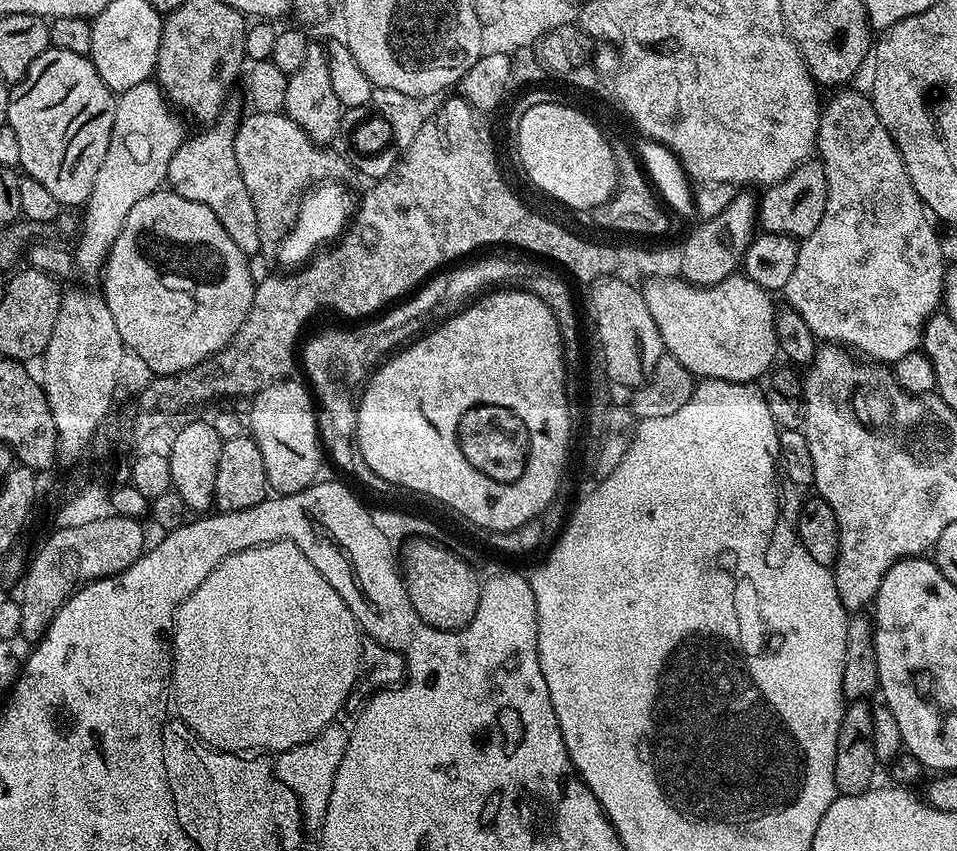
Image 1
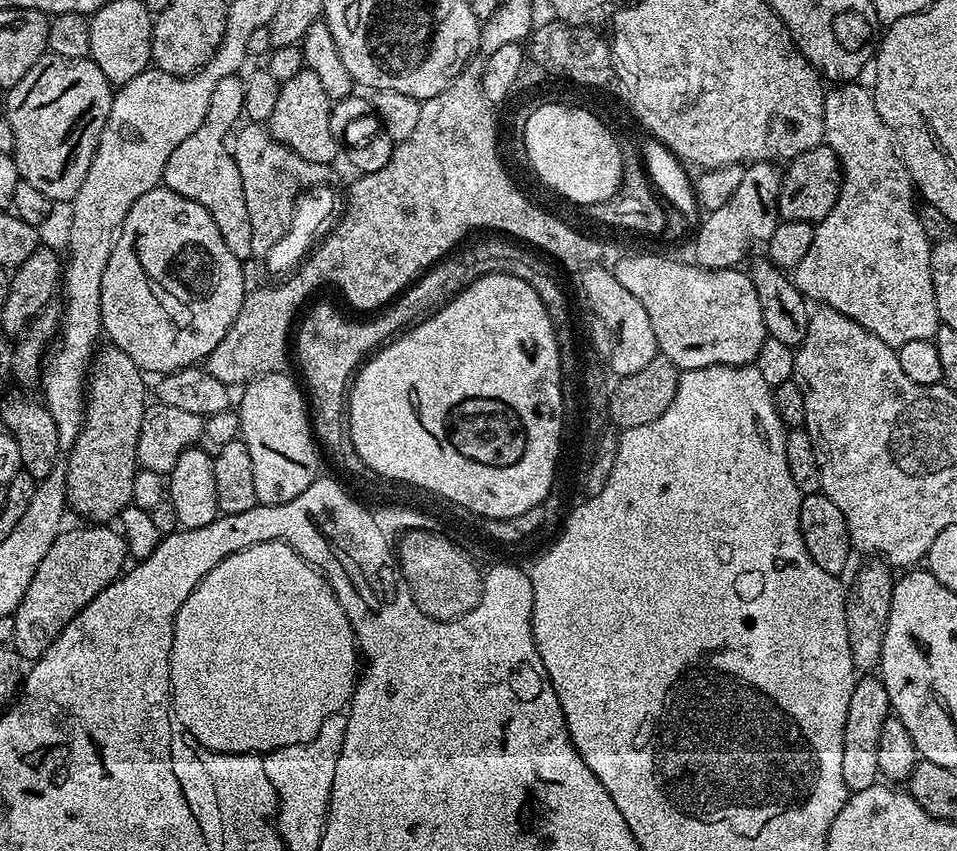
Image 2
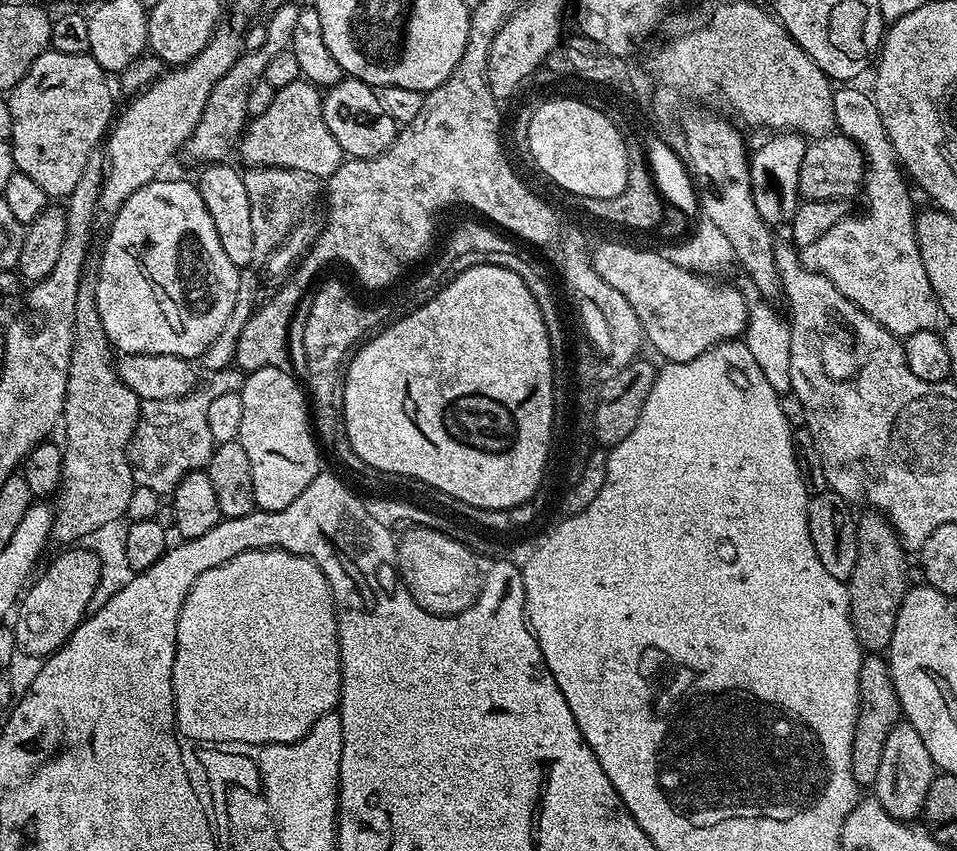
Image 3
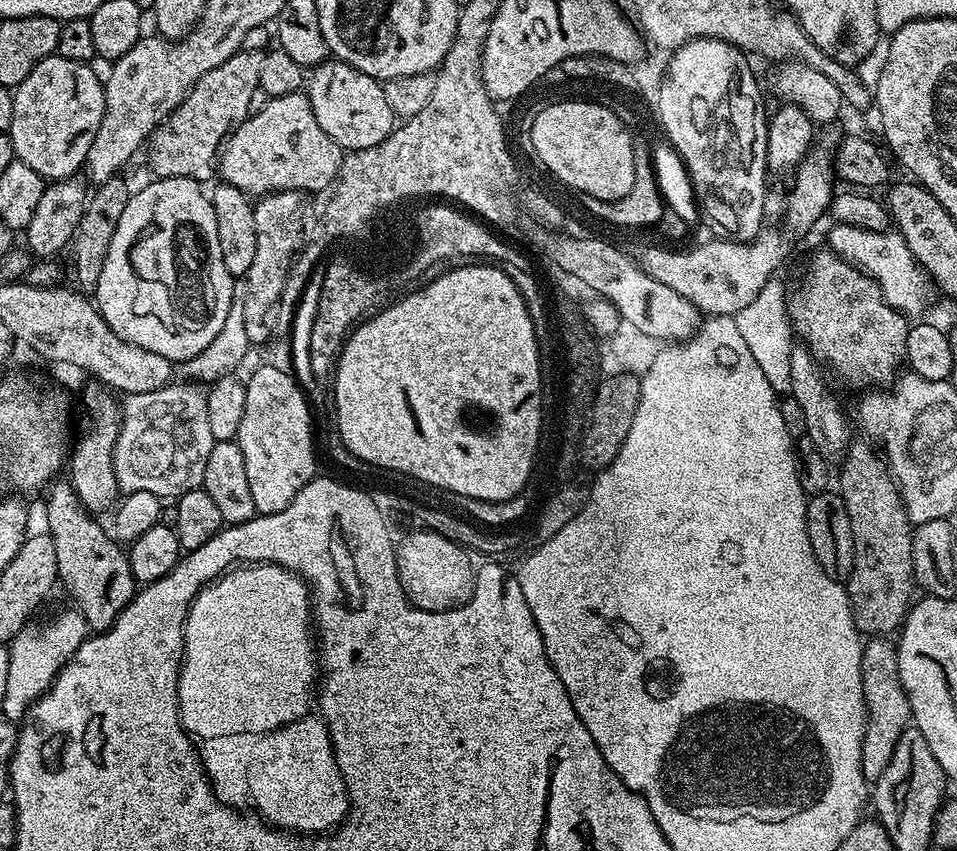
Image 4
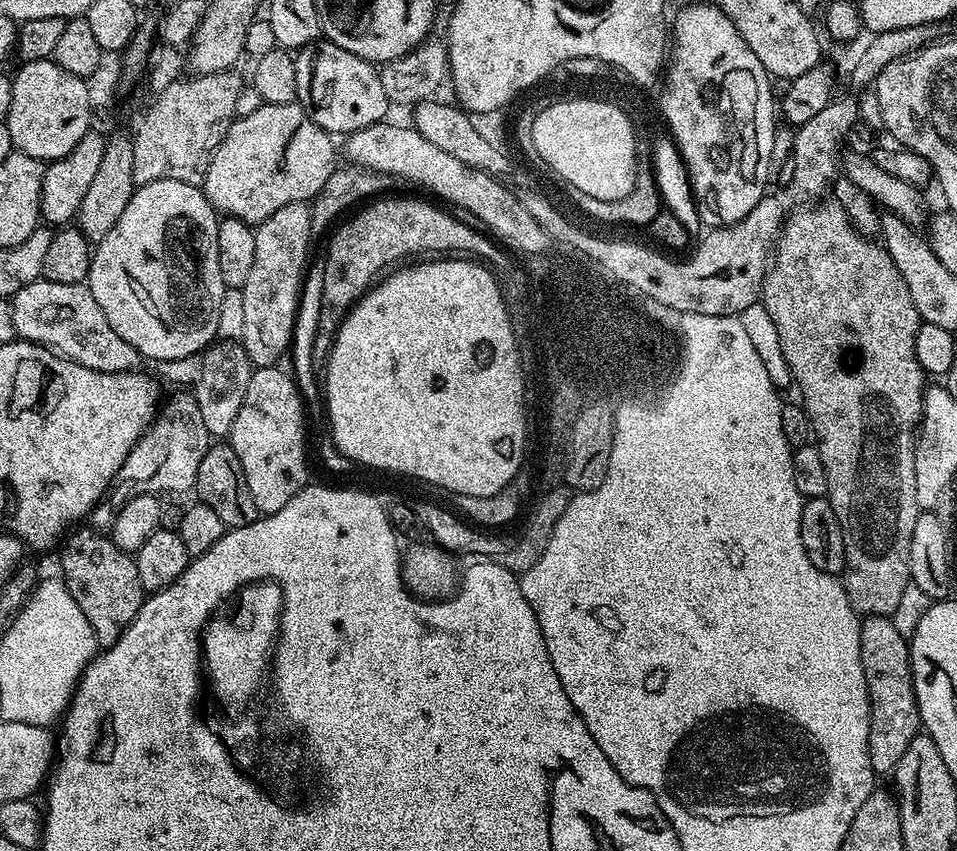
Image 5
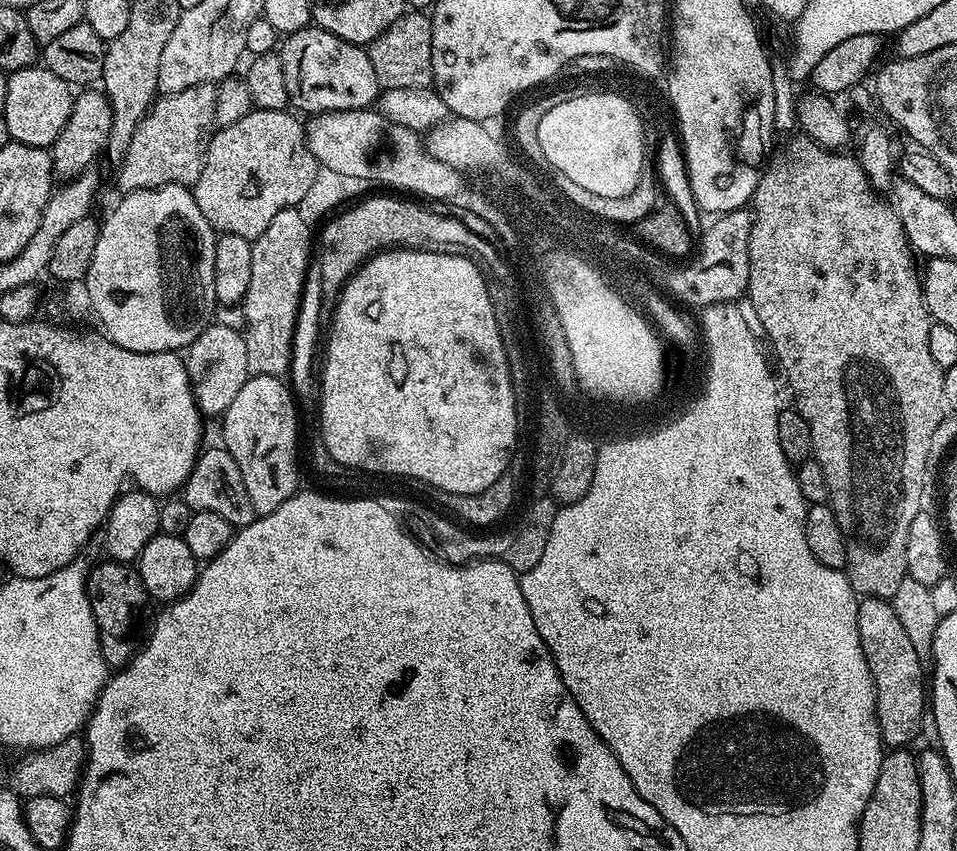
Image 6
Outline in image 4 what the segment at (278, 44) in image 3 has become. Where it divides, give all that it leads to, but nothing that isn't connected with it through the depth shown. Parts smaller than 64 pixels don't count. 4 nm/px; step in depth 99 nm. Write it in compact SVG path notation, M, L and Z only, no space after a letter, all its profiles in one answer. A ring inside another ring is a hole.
M235 52L222 66L214 66L184 96L184 100L175 110L164 117L164 121L153 130L150 139L146 144L148 152L148 164L152 167L151 175L156 178L169 176L170 178L190 178L207 182L218 168L218 157L220 149L225 140L231 136L236 125L247 120L250 115L250 98L254 90L260 87L258 73L262 71L262 58L264 52Z

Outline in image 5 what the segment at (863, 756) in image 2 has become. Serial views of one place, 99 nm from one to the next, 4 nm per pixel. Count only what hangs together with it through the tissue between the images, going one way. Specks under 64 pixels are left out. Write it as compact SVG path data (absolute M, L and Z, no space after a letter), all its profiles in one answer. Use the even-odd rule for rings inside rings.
M887 616L863 617L860 625L860 653L862 670L866 674L868 701L870 702L870 738L868 753L870 766L878 774L895 773L906 746L921 735L920 711L912 681L912 654L910 640L900 633L895 619Z

